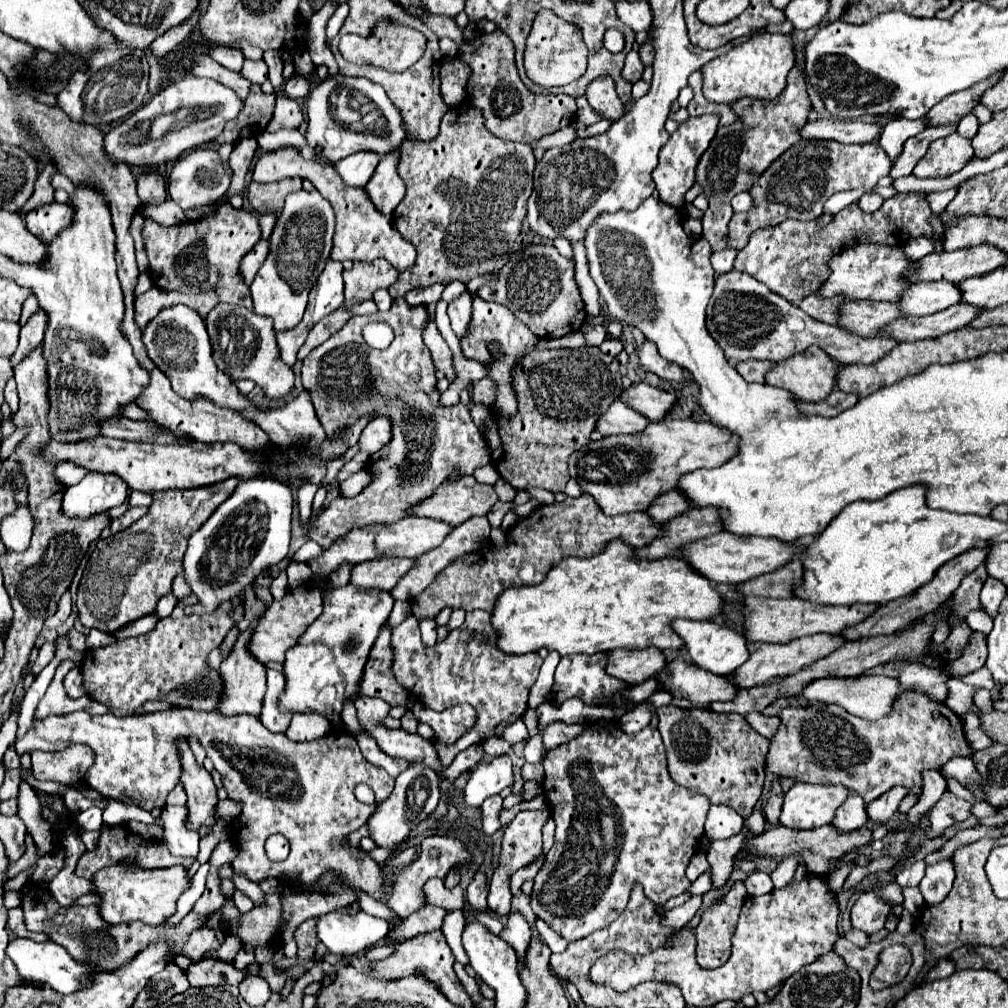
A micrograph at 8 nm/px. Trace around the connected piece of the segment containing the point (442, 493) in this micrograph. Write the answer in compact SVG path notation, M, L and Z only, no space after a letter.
M461 477L461 479L455 479L455 481L445 481L441 487L437 487L433 491L433 495L429 495L427 499L423 499L421 503L417 503L411 509L411 515L427 517L427 519L437 519L437 521L449 523L451 527L457 527L457 525L465 523L471 517L487 515L487 511L495 503L497 503L497 495L495 495L491 485L481 485L481 483L475 481L475 477Z

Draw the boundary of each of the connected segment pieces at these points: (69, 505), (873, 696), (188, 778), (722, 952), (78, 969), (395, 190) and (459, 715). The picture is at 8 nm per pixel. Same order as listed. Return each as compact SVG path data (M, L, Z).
M87 473L77 485L67 487L61 511L75 519L89 519L97 513L121 505L129 495L129 487L115 475Z
M859 675L859 677L851 677L851 679L837 679L837 677L817 679L817 681L809 683L799 697L805 697L809 701L819 701L819 703L835 703L835 705L841 705L845 711L849 711L853 715L877 721L891 711L895 699L901 693L903 693L903 689L899 687L897 679L883 677L883 675L877 675L877 677Z
M185 739L177 741L177 751L181 755L181 785L189 797L189 823L187 829L199 829L201 825L211 827L213 807L217 803L217 789L209 775L209 771L195 761L193 751L185 743Z
M739 881L719 905L713 905L703 913L703 919L695 931L697 963L703 969L717 969L729 959L731 937L737 927L737 919L745 899L747 891L745 885Z
M17 937L9 943L7 957L11 957L11 961L15 963L15 967L19 969L19 973L25 981L31 981L31 983L37 983L37 985L45 983L61 995L71 995L73 991L79 991L81 987L91 987L93 985L93 975L101 973L101 967L97 967L97 963L79 961L79 959L71 957L61 945L57 945L53 941L35 943L31 939Z
M391 151L389 155L381 157L373 177L365 185L369 199L383 215L391 215L405 195L405 183L401 183L401 177L397 175L397 163L399 151Z
M415 703L411 711L417 717L417 721L431 725L435 731L435 737L446 745L456 743L473 727L477 717L476 711L469 705L457 705L457 707L449 707L441 713L437 713L421 703Z

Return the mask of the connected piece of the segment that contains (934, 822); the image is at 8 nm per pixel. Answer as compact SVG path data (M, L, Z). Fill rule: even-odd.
M945 791L939 803L931 809L931 827L933 831L943 831L953 823L965 821L969 815L971 815L971 803L961 801L949 791Z

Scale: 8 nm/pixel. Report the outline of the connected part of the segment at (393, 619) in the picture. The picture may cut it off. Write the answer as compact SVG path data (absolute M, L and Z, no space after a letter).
M396 600L388 618L391 629L402 623L410 614L412 614L410 602Z

